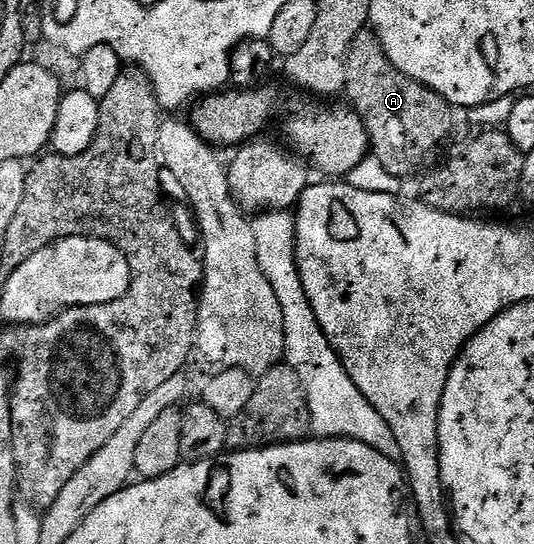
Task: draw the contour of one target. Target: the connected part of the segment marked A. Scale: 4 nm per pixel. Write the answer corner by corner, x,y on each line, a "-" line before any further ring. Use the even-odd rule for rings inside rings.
373,31
356,34
346,51
344,96
368,130
370,152
393,176
409,177
409,172
416,171
451,135
446,128
446,112
452,105
428,86
396,70

